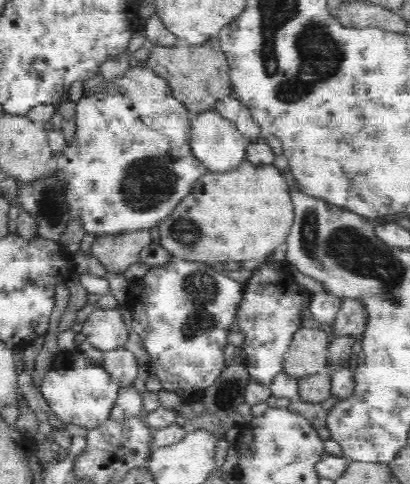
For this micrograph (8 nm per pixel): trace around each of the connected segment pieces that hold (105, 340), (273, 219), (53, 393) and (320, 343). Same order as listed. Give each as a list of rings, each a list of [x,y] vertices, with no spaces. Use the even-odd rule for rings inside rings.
[[[116,308],[95,309],[78,329],[92,346],[104,352],[122,348],[130,336],[128,326]]]
[[[246,160],[238,166],[238,168],[230,169],[221,173],[215,173],[208,171],[204,174],[203,177],[199,178],[199,181],[194,185],[193,191],[180,201],[180,204],[172,211],[170,216],[167,216],[160,224],[158,225],[158,234],[159,239],[156,240],[159,246],[162,246],[171,258],[180,259],[185,261],[199,262],[199,263],[208,263],[214,267],[223,266],[221,264],[228,264],[228,262],[246,262],[246,260],[261,260],[263,258],[268,258],[272,256],[270,252],[276,250],[276,246],[280,246],[286,242],[290,229],[293,225],[294,211],[293,211],[293,202],[291,201],[291,194],[289,193],[289,184],[290,179],[286,174],[282,173],[275,166],[263,166],[257,167],[254,166],[250,161]]]
[[[69,350],[69,354],[66,354],[66,360],[68,362],[62,368],[51,368],[44,374],[39,386],[43,397],[51,407],[52,412],[64,423],[78,424],[86,429],[104,424],[108,421],[108,414],[110,414],[121,388],[116,384],[116,381],[112,380],[110,373],[102,364],[92,362],[82,352]]]
[[[301,326],[292,335],[290,346],[284,352],[283,372],[297,379],[327,372],[326,350],[330,342],[327,332],[318,326]]]

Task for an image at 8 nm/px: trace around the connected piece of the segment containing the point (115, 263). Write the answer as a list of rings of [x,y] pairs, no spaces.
[[[150,229],[120,237],[98,237],[92,244],[92,256],[104,265],[106,272],[122,275],[127,268],[139,262],[141,250],[152,242]]]

